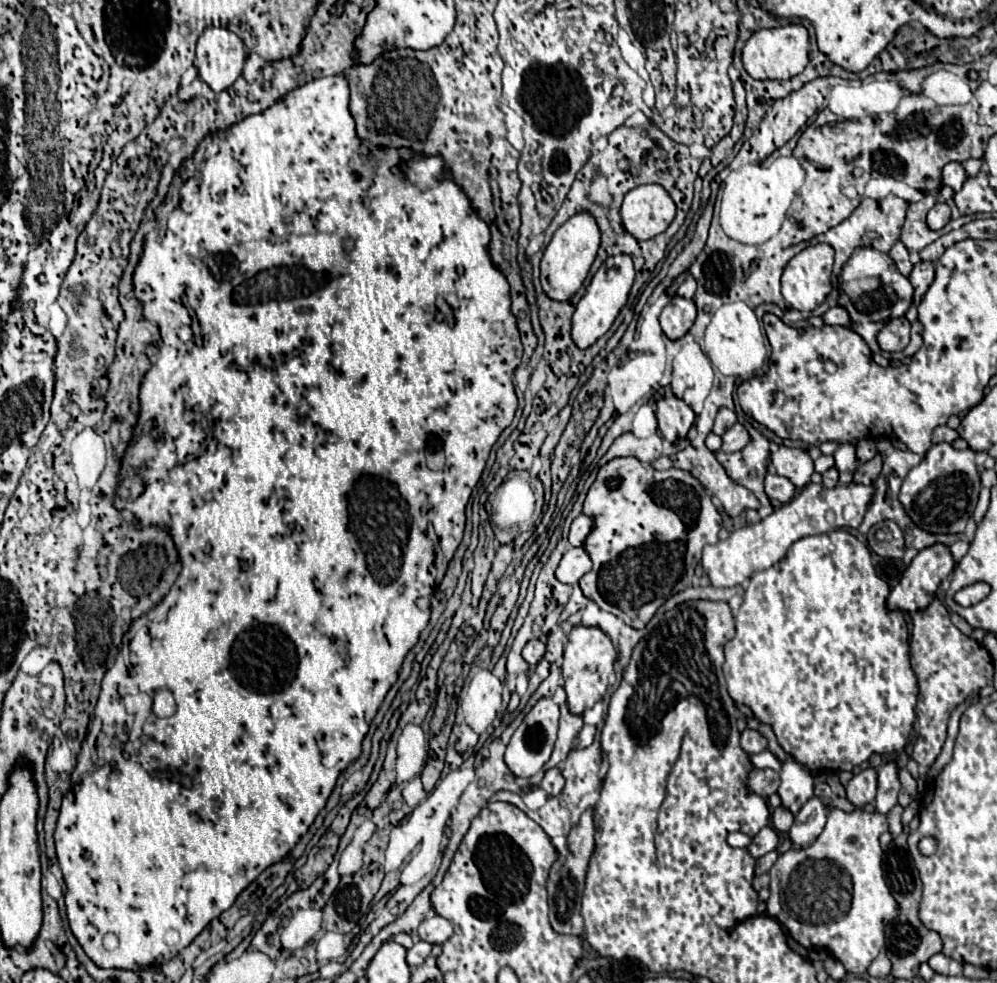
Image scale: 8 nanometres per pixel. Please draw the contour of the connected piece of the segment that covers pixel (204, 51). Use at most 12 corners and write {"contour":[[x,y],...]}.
{"contour":[[207,27],[195,67],[213,89],[235,83],[245,43],[223,27]]}

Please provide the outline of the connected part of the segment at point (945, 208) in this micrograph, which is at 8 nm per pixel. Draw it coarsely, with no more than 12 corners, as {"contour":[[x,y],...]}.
{"contour":[[935,203],[927,213],[931,229],[943,229],[951,221],[947,203]]}

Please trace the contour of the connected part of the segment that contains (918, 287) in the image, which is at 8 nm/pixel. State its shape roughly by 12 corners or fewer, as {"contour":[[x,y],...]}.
{"contour":[[931,261],[913,267],[909,281],[915,287],[913,303],[919,305],[935,279]]}

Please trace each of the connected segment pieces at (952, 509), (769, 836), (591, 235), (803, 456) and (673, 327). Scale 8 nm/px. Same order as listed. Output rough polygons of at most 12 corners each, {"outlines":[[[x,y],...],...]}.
{"outlines":[[[937,443],[899,501],[917,527],[961,533],[981,483],[975,451]],[[773,827],[763,829],[747,845],[755,859],[777,847]],[[589,213],[553,235],[541,287],[553,301],[583,285],[601,243]],[[781,445],[771,453],[777,475],[799,489],[813,475],[813,459]],[[673,295],[659,315],[669,339],[685,337],[697,309]]]}

